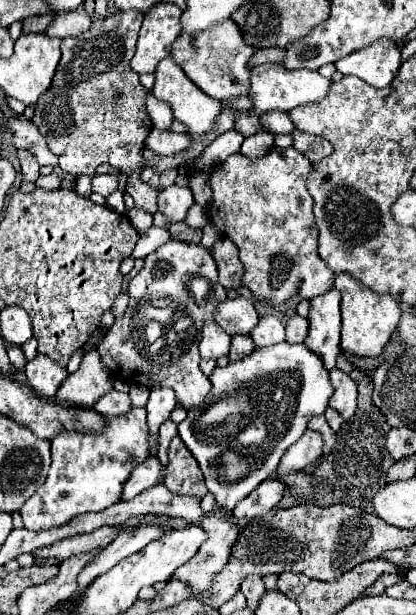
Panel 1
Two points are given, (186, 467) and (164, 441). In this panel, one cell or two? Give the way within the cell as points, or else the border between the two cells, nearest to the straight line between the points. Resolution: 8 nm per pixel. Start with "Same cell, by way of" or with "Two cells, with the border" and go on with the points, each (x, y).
Two cells, with the border (163, 484), (165, 473), (167, 473), (165, 467), (169, 463), (169, 445), (173, 437), (178, 436)

